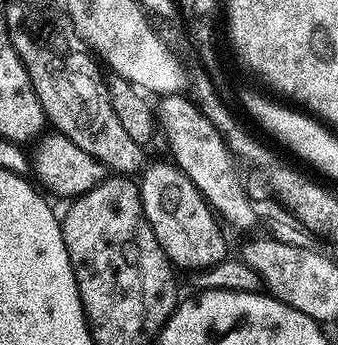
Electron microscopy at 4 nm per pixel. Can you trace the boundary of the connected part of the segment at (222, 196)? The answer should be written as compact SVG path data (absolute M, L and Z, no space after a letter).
M184 94L160 96L158 103L161 104L156 104L155 119L159 124L160 134L162 131L169 142L172 162L201 190L202 197L226 224L229 222L235 227L254 226L251 201L245 196L242 176L231 162L230 153L215 125L211 125L211 121L207 121L207 117L193 104L193 100Z

